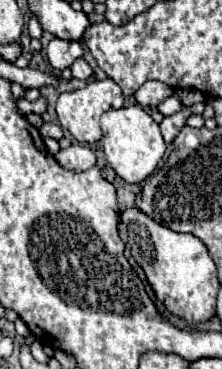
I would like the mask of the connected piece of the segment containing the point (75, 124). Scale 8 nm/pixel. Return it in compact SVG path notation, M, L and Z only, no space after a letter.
M95 79L87 83L83 89L61 93L57 99L57 117L59 117L59 125L67 129L79 143L93 145L101 139L101 127L99 127L101 115L109 109L119 109L119 107L123 107L123 93L119 85L111 79L103 79L103 81Z

